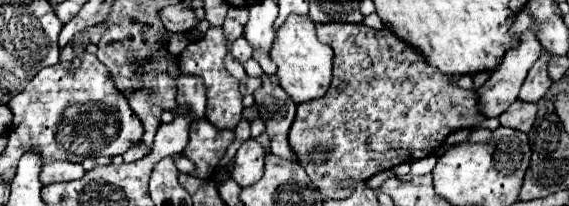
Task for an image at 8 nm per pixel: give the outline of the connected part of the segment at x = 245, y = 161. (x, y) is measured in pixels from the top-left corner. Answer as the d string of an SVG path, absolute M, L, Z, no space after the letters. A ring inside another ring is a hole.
M254 139L244 141L236 153L232 179L240 187L254 185L264 173L264 155L266 155L266 151L260 147L258 141L254 141Z

